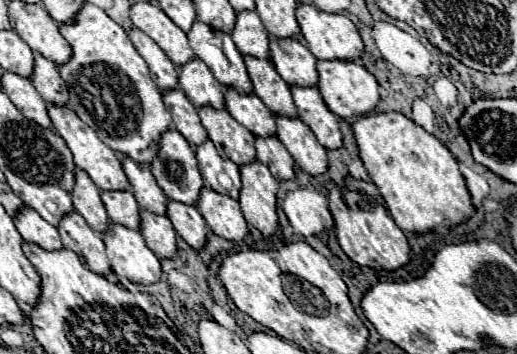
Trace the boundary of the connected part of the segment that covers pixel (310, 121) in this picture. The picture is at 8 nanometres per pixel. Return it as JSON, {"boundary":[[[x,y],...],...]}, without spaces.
{"boundary":[[[291,85],[291,93],[293,93],[293,101],[297,107],[299,119],[311,127],[311,131],[315,133],[319,143],[327,149],[341,147],[343,143],[341,143],[341,131],[339,131],[337,115],[333,115],[327,109],[319,89],[317,87]]]}

